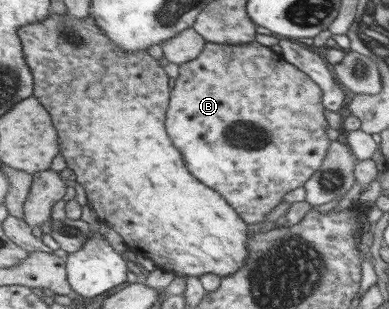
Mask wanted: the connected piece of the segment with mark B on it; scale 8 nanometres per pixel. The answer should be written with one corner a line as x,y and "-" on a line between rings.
207,42
205,51
196,60
181,65
180,75
176,78
174,91
172,91
169,112
167,112
167,128
175,145
182,148
182,152
186,154
186,164
190,164
190,172
194,172
194,176
198,176
198,180
202,180
204,184
210,184
210,188
218,188
218,192
226,196
226,200
237,209
246,223
255,224
264,222
266,214
280,204
281,198
284,198
288,192
304,186
322,166
322,160
331,143
330,124
323,112
322,88
308,74
292,66
288,60
284,60
268,46
262,46
258,42
242,44
242,46

